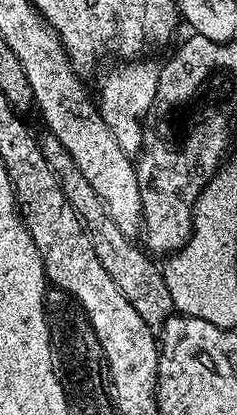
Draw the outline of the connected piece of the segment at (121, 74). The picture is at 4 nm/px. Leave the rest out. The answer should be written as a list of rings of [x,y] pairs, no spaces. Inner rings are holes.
[[[128,60],[117,70],[109,72],[98,94],[98,105],[102,120],[114,132],[114,140],[118,140],[118,148],[129,156],[136,156],[146,145],[146,119],[151,115],[156,103],[160,66],[144,60]]]

